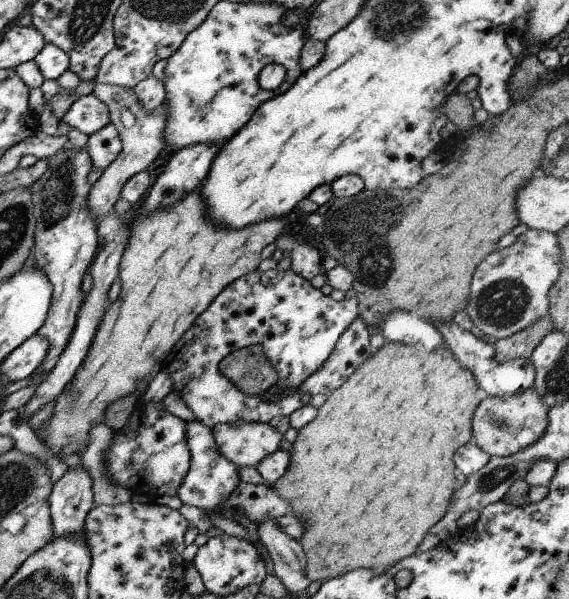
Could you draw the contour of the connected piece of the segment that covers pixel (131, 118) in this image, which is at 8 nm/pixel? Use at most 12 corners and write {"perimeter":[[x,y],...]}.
{"perimeter":[[96,83],[122,150],[90,188],[98,223],[124,184],[166,147],[168,106],[146,112],[133,88]]}

